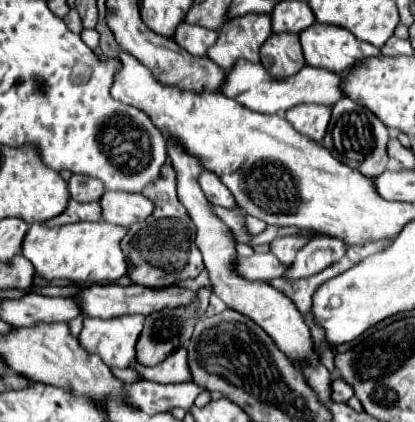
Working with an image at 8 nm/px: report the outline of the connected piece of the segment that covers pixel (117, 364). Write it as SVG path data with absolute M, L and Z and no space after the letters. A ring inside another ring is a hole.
M131 314L131 316L119 316L119 318L85 318L83 320L83 330L79 334L79 344L83 346L85 352L101 356L101 360L109 368L127 368L135 360L135 342L141 334L143 328L143 316Z

